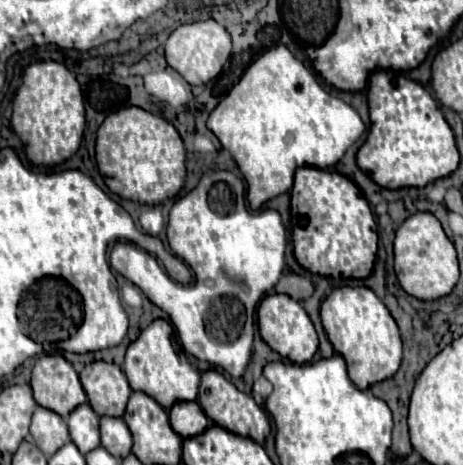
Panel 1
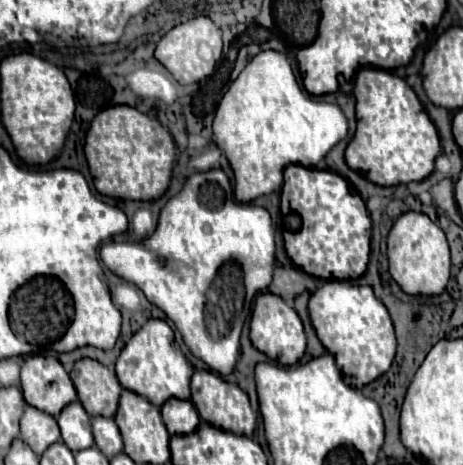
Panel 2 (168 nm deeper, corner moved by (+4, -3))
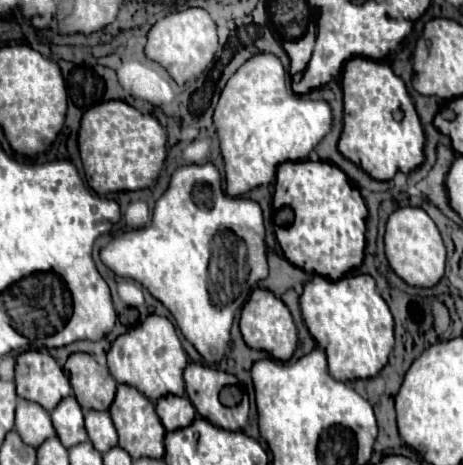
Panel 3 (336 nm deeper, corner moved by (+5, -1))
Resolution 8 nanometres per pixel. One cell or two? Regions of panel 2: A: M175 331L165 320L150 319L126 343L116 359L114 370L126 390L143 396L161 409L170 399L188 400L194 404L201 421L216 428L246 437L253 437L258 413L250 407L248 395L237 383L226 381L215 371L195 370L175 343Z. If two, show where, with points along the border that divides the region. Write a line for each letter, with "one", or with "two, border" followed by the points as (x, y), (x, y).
A: two, border (195, 370), (190, 376), (191, 400)

